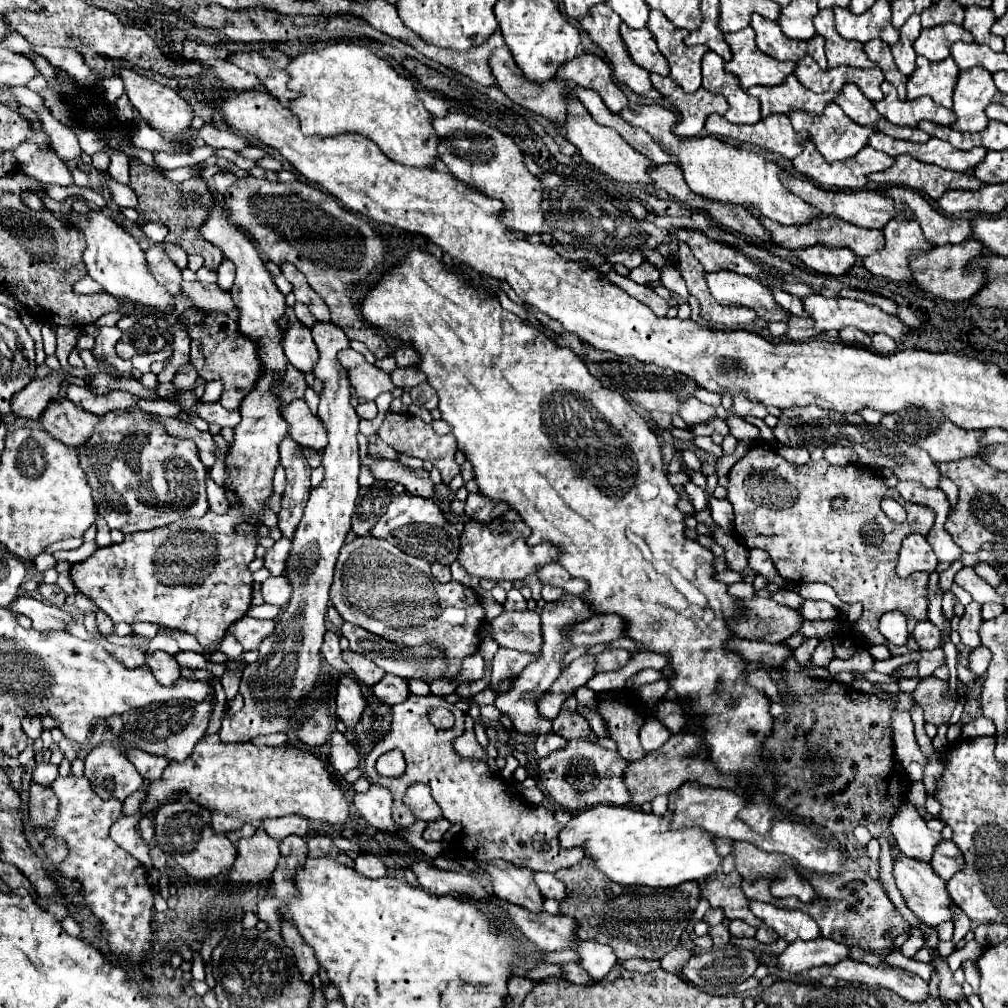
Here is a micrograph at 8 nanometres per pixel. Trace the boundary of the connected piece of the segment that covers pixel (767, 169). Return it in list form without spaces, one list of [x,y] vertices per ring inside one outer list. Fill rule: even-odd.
[[[637,105],[637,109],[623,109],[619,115],[633,123],[635,127],[641,127],[647,131],[667,153],[677,157],[677,167],[683,171],[685,183],[689,185],[691,191],[697,195],[709,197],[709,199],[719,199],[725,203],[735,203],[735,205],[755,205],[761,215],[775,219],[783,225],[799,225],[805,223],[813,217],[821,217],[821,213],[815,207],[807,207],[807,203],[799,197],[795,197],[783,183],[779,181],[779,167],[767,159],[761,153],[747,151],[741,147],[733,147],[717,137],[691,137],[683,139],[675,135],[675,125],[679,123],[679,117],[661,107],[661,105]]]

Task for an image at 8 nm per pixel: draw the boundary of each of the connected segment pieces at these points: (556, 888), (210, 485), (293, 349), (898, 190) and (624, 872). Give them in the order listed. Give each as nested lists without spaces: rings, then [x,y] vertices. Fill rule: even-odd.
[[[535,873],[535,885],[539,887],[541,895],[545,899],[555,899],[555,901],[563,901],[565,899],[565,885],[561,881],[555,879],[555,875],[549,873]]]
[[[207,479],[207,499],[211,505],[211,511],[215,511],[217,515],[223,515],[229,509],[229,501],[225,499],[223,487],[219,487],[217,483],[213,483],[211,479]]]
[[[287,307],[287,319],[289,319],[289,327],[285,331],[285,339],[283,339],[283,349],[285,355],[289,359],[289,363],[293,367],[297,367],[299,371],[311,373],[313,363],[317,361],[317,347],[313,343],[311,331],[309,327],[305,327],[293,313],[293,307]],[[305,345],[305,357],[301,357],[301,347]]]
[[[887,187],[881,193],[889,195],[895,201],[897,211],[911,211],[915,221],[921,225],[925,239],[931,245],[961,243],[971,237],[969,221],[957,215],[943,215],[937,211],[921,193],[907,187]]]
[[[597,805],[579,815],[573,815],[571,821],[559,833],[559,843],[563,849],[583,847],[587,857],[595,861],[595,867],[613,883],[619,885],[647,885],[647,887],[677,887],[685,881],[699,881],[709,877],[721,867],[721,857],[715,851],[713,835],[693,829],[671,829],[669,827],[669,811],[661,817],[653,813],[645,813],[633,807],[613,807],[613,805]]]

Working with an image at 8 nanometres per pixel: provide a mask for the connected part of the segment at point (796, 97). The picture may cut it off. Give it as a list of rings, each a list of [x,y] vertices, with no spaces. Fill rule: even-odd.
[[[789,75],[789,79],[785,79],[785,83],[781,83],[781,85],[775,85],[775,87],[757,85],[757,87],[751,87],[747,93],[761,101],[763,117],[767,117],[771,113],[789,115],[791,111],[799,111],[799,109],[821,115],[825,111],[825,107],[829,103],[833,103],[835,97],[839,95],[835,91],[813,93],[807,87],[803,87],[795,75]]]

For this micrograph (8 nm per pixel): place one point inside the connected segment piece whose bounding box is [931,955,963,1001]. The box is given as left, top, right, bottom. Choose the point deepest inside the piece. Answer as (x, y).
(949, 989)

